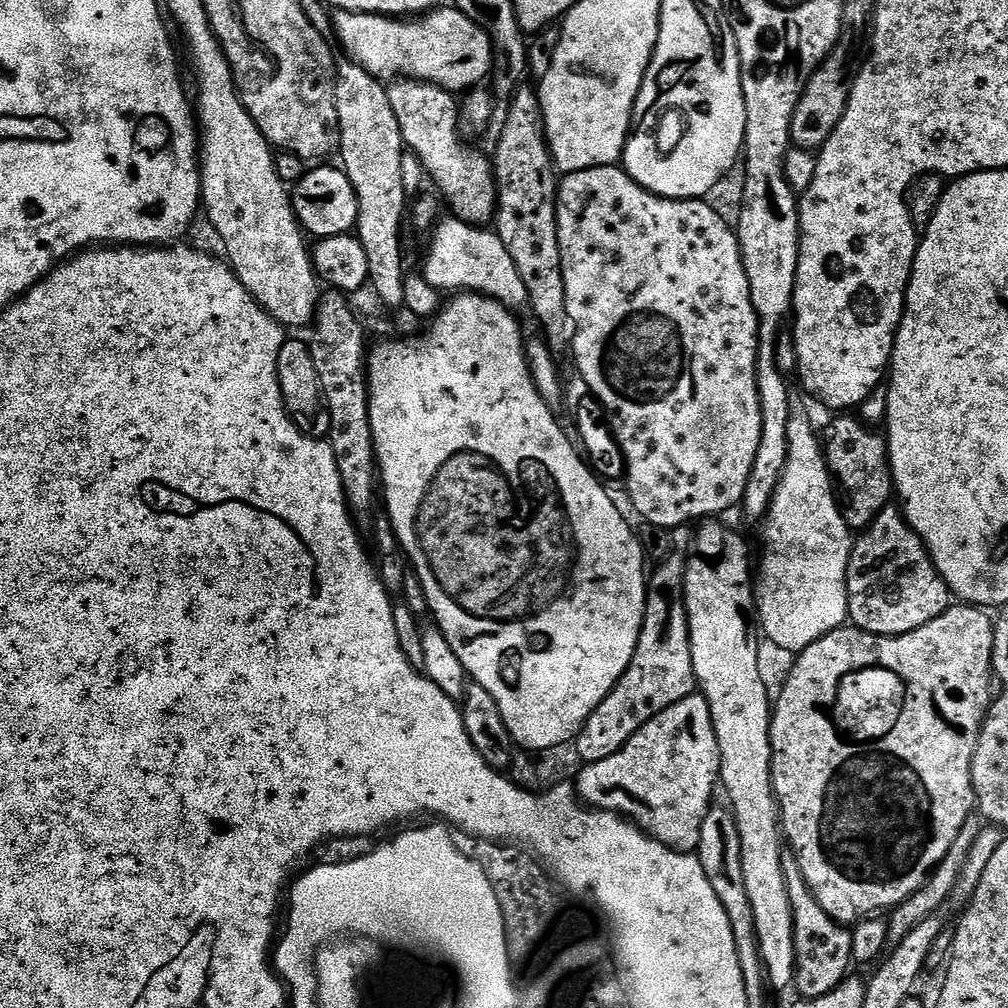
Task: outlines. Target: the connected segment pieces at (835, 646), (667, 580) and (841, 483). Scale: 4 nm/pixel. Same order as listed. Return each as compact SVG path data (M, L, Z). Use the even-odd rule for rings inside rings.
M963 602L948 607L934 622L926 622L913 632L901 636L875 636L855 626L845 626L826 634L796 657L796 665L772 709L772 788L780 805L782 832L790 845L808 889L832 920L855 926L861 920L887 913L928 883L929 876L946 858L954 838L976 808L976 791L972 785L972 759L980 741L980 728L988 715L990 695L994 690L994 620L985 609Z
M673 554L657 567L660 569L653 576L651 573L644 621L634 658L612 693L593 710L588 721L574 737L584 764L610 758L610 754L622 750L622 746L626 746L626 742L634 738L637 730L646 726L646 722L697 691L690 654L688 615L684 605L685 563L683 555L680 557L679 554Z
M840 414L836 421L828 428L828 433L823 433L822 443L824 446L824 458L828 462L828 474L832 477L836 503L840 506L840 513L849 528L863 530L878 518L883 508L889 507L894 496L892 482L892 468L888 465L888 441L883 435L880 436L872 428L867 428L860 420L855 420L855 415Z

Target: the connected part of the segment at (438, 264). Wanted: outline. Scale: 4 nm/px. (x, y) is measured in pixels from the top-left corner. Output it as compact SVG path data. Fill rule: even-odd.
M455 218L441 221L433 231L422 275L429 286L439 292L475 292L477 295L491 296L509 311L527 305L528 295L518 275L510 254L495 231L482 226L462 223Z

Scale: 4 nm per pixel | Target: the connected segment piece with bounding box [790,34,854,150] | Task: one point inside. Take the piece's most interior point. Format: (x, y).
(823, 102)

